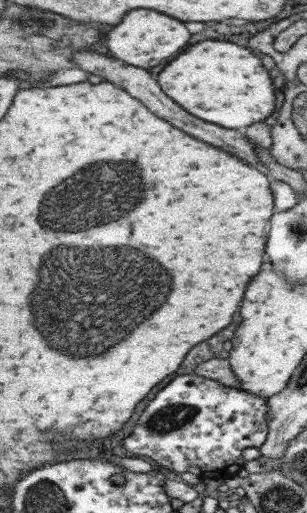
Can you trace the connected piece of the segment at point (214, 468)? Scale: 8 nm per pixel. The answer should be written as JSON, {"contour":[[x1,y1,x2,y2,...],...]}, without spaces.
{"contour":[[194,373,176,377,146,406,134,432,121,441,132,457,148,458,172,476,184,472,226,482,244,468,244,448,260,448,268,435,268,401]]}

